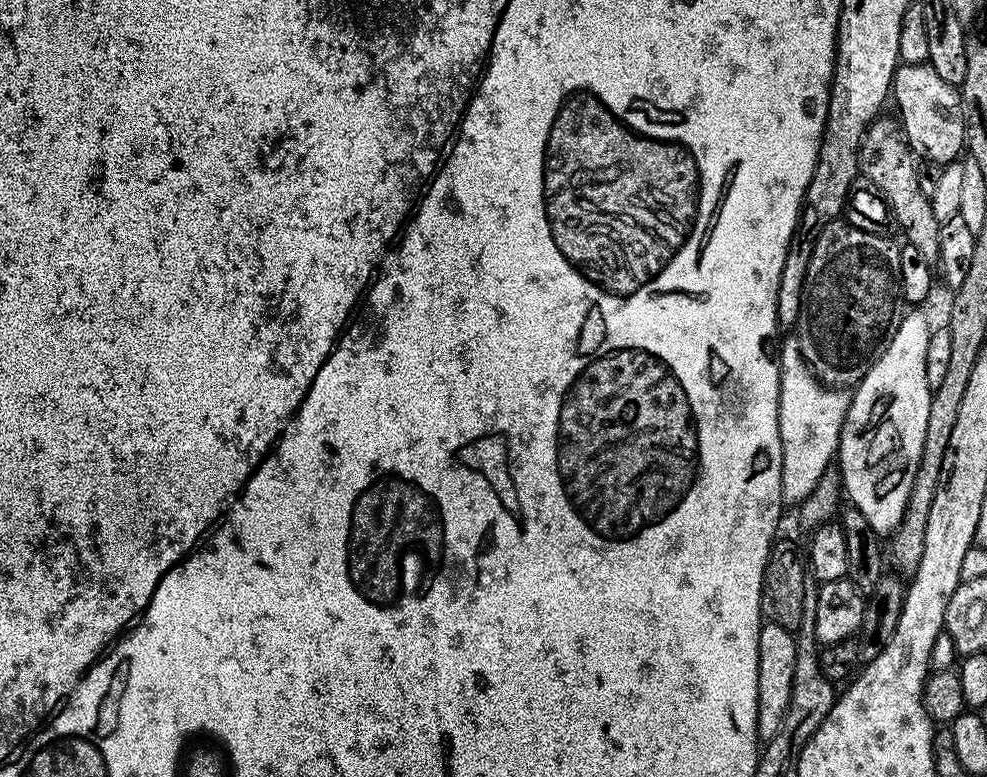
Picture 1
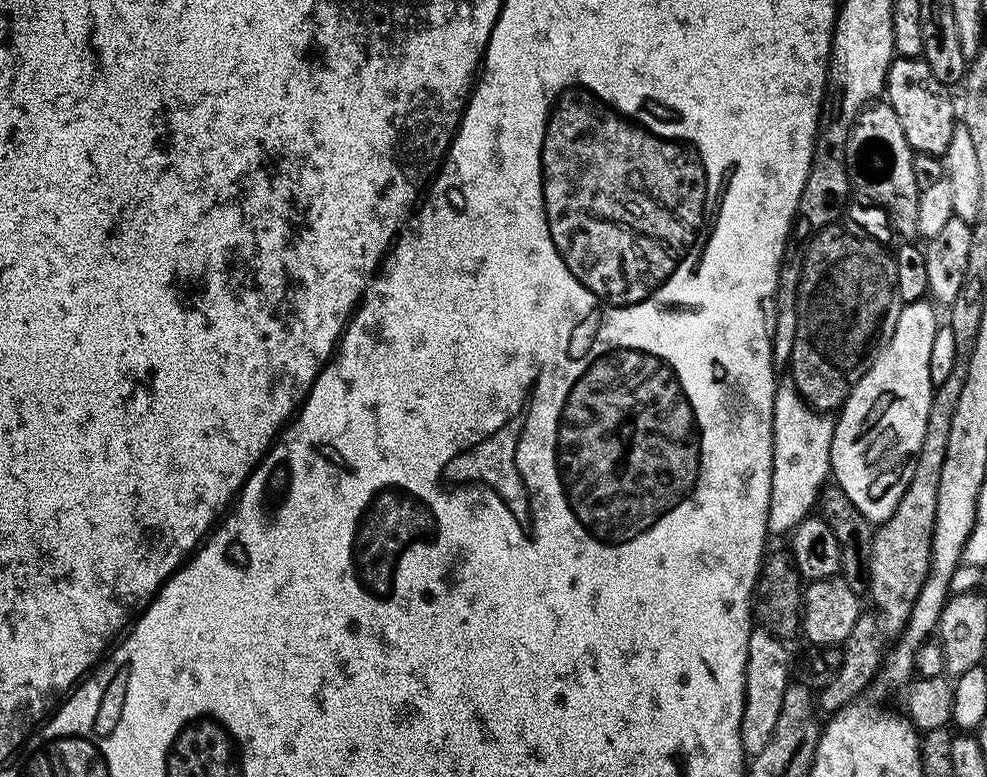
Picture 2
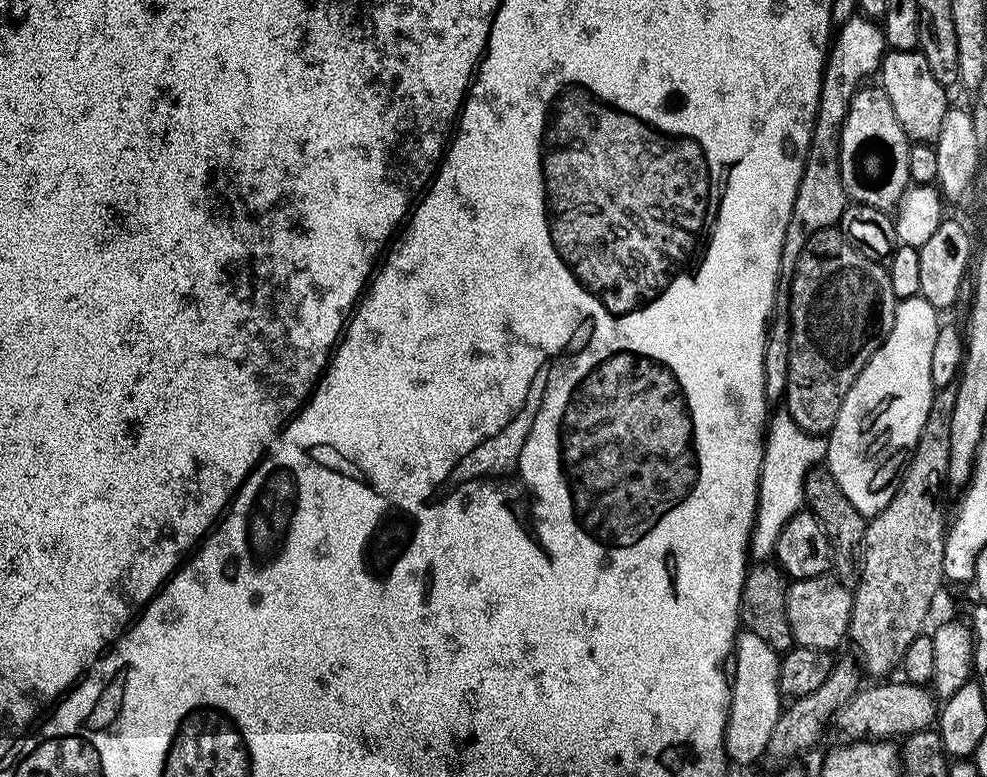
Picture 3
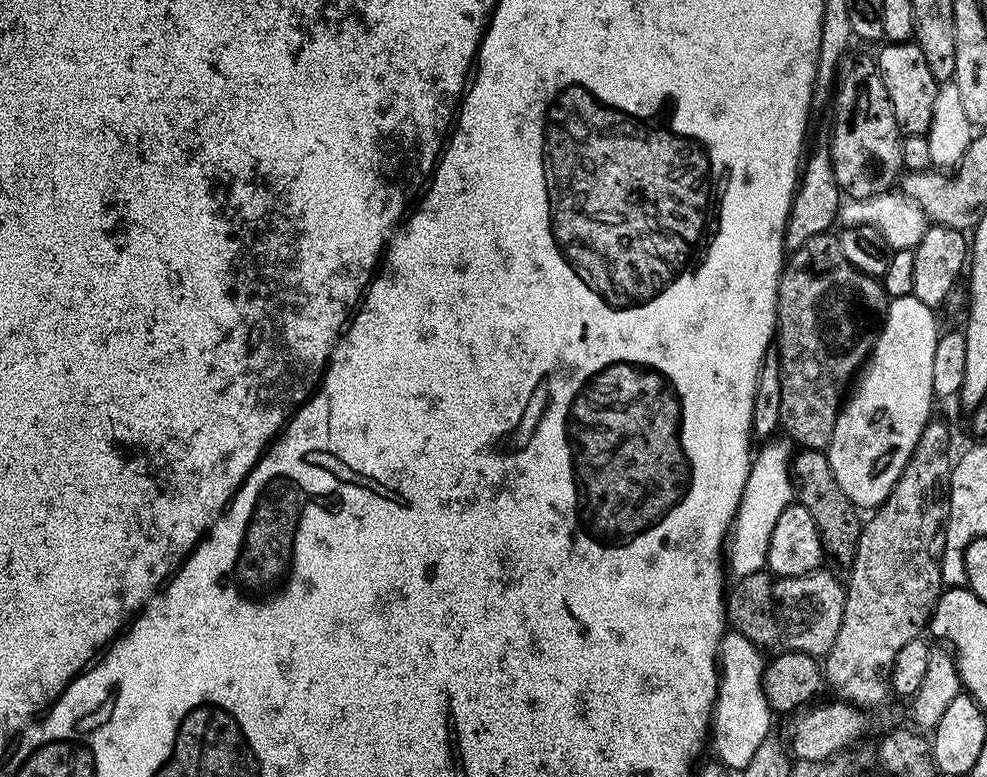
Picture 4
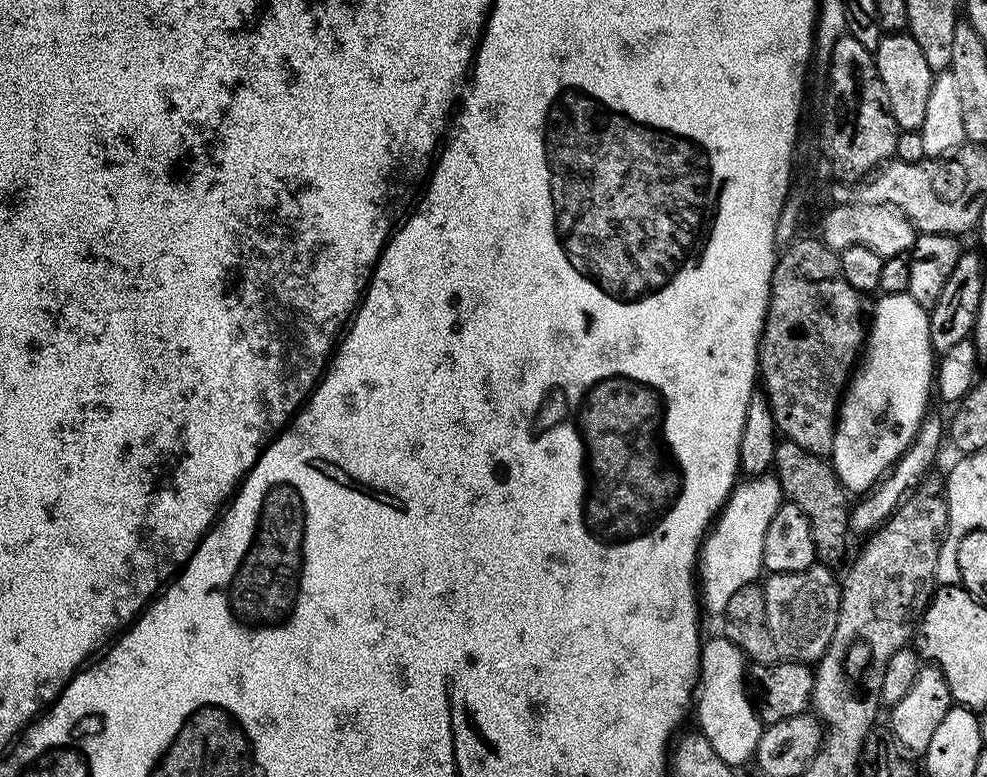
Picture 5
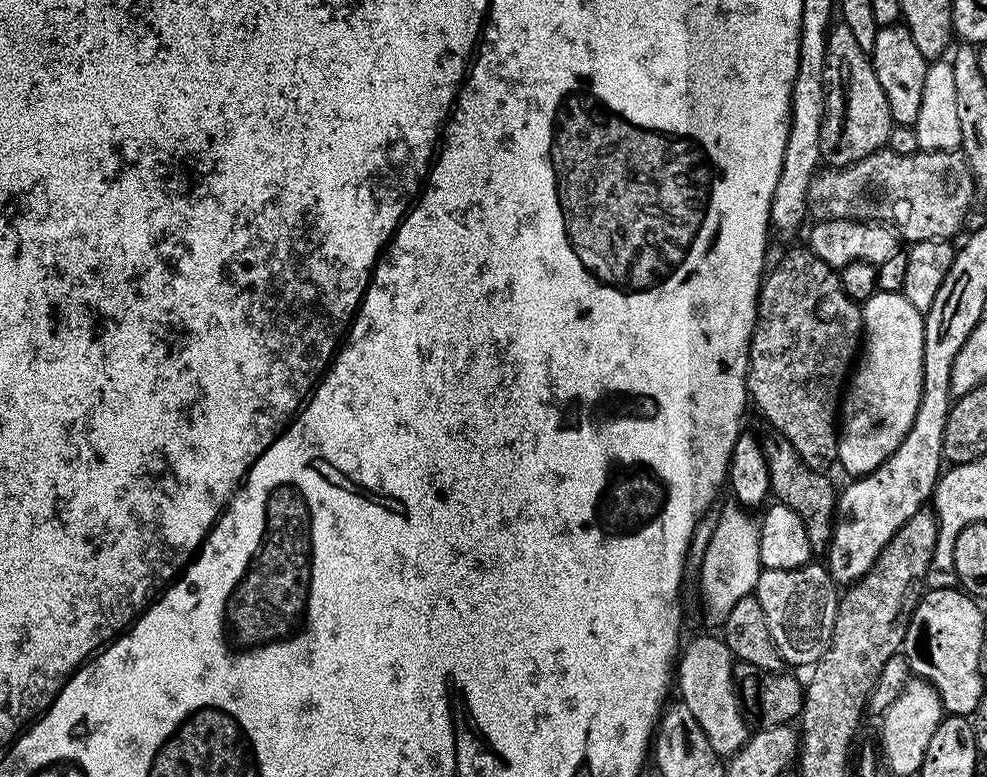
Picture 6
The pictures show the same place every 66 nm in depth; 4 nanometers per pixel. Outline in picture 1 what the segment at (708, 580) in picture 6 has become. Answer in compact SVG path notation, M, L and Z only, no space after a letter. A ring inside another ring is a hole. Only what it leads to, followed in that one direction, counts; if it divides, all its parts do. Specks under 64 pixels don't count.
M788 334L784 345L778 348L780 366L780 409L778 410L778 426L782 438L782 494L788 506L799 506L804 499L818 486L822 474L826 474L837 459L840 450L840 435L846 422L846 414L852 405L852 392L842 388L830 388L820 383L812 374L811 368L802 358L800 337Z

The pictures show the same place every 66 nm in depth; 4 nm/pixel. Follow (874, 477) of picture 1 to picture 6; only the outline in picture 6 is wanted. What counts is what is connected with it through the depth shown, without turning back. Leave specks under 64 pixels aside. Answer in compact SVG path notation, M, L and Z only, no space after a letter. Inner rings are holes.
M877 291L869 300L863 301L862 315L862 351L858 363L846 384L842 396L842 419L838 424L838 443L836 454L839 467L849 472L849 477L867 476L906 438L910 426L914 422L914 414L918 414L918 402L922 394L922 346L924 345L924 316L914 306L910 306L903 292Z

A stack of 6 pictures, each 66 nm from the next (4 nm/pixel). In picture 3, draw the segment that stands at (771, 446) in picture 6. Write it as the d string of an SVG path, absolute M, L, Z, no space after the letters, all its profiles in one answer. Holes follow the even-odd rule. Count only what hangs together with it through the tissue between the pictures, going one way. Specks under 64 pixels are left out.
M818 466L808 473L804 483L804 498L809 509L819 518L820 524L826 530L827 538L831 542L833 573L842 586L849 591L855 591L860 581L860 559L863 556L865 526L867 517L864 517L854 506L838 482L825 467Z

